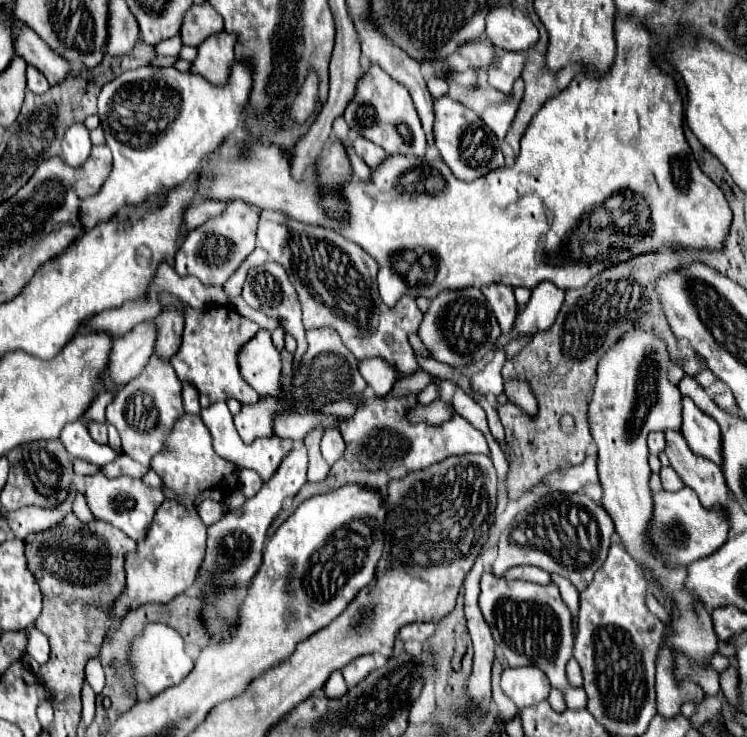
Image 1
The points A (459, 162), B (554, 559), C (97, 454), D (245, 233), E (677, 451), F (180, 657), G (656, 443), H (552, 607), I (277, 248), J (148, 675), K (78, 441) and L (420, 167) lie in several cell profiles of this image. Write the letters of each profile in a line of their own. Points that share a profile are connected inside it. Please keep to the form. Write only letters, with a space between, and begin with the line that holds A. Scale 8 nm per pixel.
A
B
C K
D
E
F J
G
H
I
L

